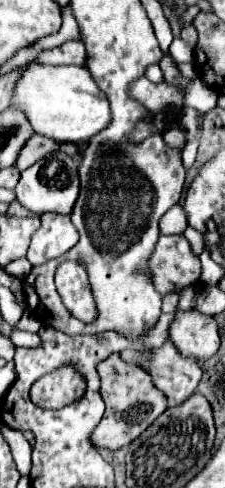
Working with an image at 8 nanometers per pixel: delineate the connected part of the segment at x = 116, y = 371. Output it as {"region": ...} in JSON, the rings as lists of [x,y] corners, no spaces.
{"region":[[[111,354],[109,358],[105,358],[97,366],[97,372],[101,378],[101,396],[107,408],[103,420],[91,434],[91,442],[97,448],[119,450],[133,442],[141,432],[145,432],[145,428],[149,428],[149,424],[153,424],[153,420],[157,420],[157,416],[161,416],[161,412],[165,412],[167,398],[161,390],[155,388],[149,372],[135,364],[123,362],[119,354]]]}

